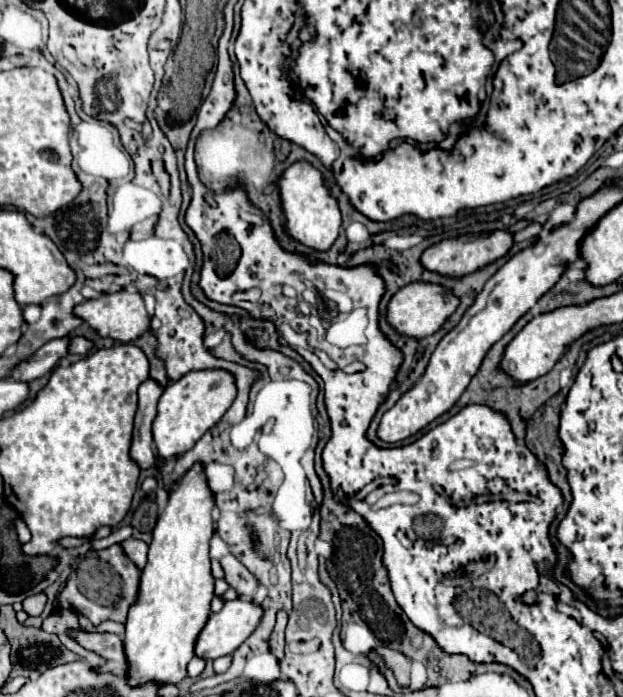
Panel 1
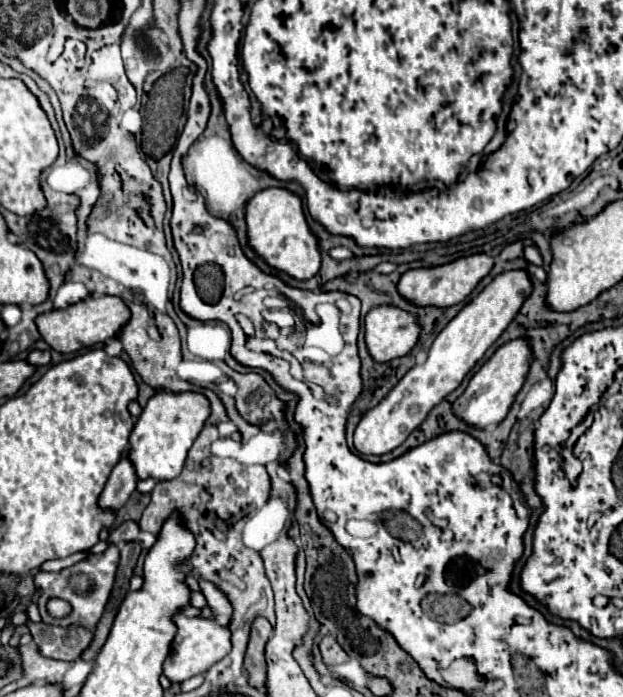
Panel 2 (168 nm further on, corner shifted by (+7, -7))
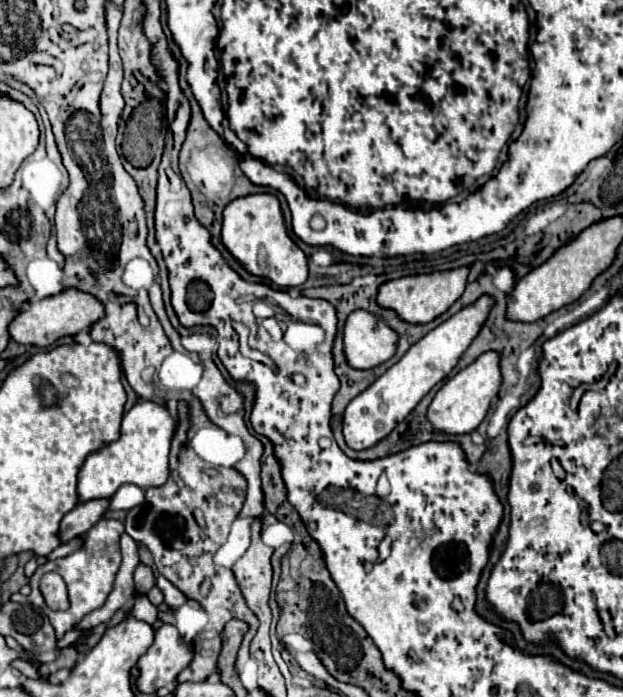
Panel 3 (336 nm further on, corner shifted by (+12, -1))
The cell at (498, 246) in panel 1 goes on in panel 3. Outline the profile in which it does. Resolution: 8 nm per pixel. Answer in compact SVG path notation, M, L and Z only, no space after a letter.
M460 267L460 269L452 269L452 271L442 271L442 273L436 271L430 275L412 275L412 277L386 281L378 289L376 303L384 309L396 311L396 315L406 323L422 325L422 323L434 321L438 315L448 311L448 307L464 293L468 271L470 271L468 267Z

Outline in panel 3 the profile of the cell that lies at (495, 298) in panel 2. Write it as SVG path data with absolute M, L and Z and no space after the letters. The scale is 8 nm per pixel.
M484 297L484 301L476 301L476 305L468 305L468 309L462 309L460 313L452 315L448 321L432 329L428 335L416 341L398 363L394 363L384 375L380 375L368 389L356 395L348 403L342 417L342 433L346 445L356 451L374 447L396 427L396 423L404 421L406 415L420 403L420 399L438 381L450 375L464 349L468 349L468 345L472 343L472 337L476 337L476 329L484 325L484 317L488 317L488 297Z

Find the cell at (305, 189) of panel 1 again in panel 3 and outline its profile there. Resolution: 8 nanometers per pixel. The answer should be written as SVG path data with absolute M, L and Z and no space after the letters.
M256 193L230 201L222 213L220 239L248 273L268 279L278 287L300 287L308 277L308 259L286 233L280 203L274 195Z

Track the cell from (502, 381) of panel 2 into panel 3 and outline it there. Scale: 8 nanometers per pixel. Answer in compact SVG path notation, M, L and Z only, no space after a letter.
M484 353L484 357L478 357L472 365L464 367L458 375L448 379L438 393L434 395L426 419L434 433L450 433L450 435L464 435L472 433L482 419L486 417L492 399L498 395L500 389L500 361L496 361L496 353Z

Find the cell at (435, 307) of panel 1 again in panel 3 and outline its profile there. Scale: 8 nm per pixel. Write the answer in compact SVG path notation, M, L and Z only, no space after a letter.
M352 311L344 323L344 357L352 369L372 369L396 351L396 333L368 311Z

